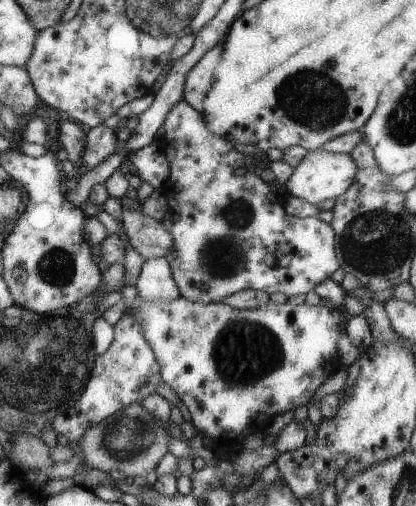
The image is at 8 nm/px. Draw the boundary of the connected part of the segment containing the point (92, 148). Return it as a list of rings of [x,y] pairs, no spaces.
[[[99,125],[87,134],[87,152],[83,167],[89,170],[97,168],[106,158],[109,158],[119,147],[116,135],[117,129]]]

